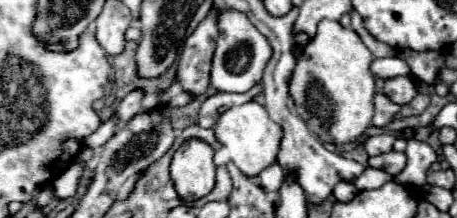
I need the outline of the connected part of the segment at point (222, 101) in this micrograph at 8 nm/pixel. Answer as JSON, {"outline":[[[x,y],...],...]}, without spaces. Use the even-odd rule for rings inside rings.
{"outline":[[[254,86],[250,92],[244,92],[244,94],[226,94],[226,92],[216,92],[214,96],[208,96],[198,112],[198,126],[202,128],[212,128],[214,126],[214,120],[218,118],[218,112],[224,112],[226,108],[232,108],[232,106],[240,106],[244,104],[246,100],[252,100],[258,92],[262,90],[262,86]]]}

